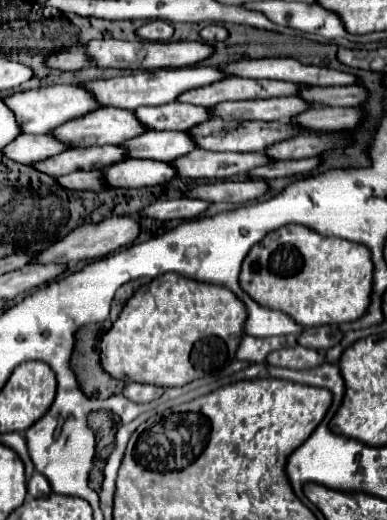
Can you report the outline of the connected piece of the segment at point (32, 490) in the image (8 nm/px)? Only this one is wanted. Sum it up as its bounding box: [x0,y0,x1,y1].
[27,473,51,497]

